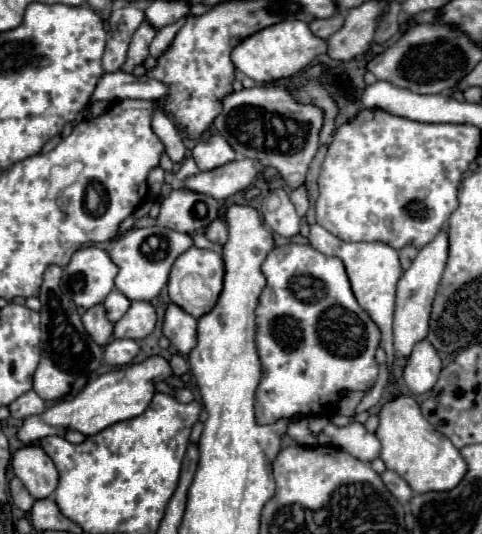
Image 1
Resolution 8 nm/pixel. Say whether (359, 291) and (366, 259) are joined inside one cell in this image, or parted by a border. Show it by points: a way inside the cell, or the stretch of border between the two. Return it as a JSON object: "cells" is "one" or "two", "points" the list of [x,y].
{"cells":"one","points":[[363,275]]}

